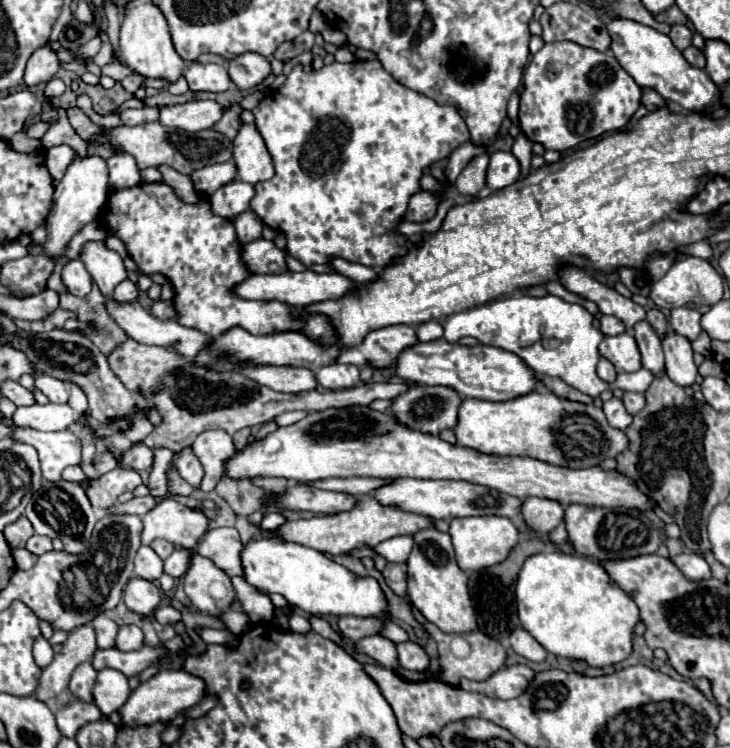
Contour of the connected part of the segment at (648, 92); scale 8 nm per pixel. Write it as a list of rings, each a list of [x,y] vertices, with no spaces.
[[[643,87],[643,89],[641,89],[641,103],[643,103],[649,111],[655,111],[655,109],[659,109],[659,107],[665,105],[665,99],[663,99],[657,91]]]

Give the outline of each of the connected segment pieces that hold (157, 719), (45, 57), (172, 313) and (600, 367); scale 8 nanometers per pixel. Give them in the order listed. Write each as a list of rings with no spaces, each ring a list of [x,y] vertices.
[[[161,669],[155,677],[141,683],[127,699],[127,703],[119,709],[123,725],[139,727],[151,723],[167,723],[175,719],[181,711],[197,705],[205,697],[205,681],[197,675],[191,675],[183,669]]]
[[[41,47],[27,61],[25,85],[35,87],[35,85],[41,85],[41,83],[47,83],[49,79],[55,77],[55,73],[59,69],[61,69],[61,63],[59,63],[57,55],[49,47]]]
[[[157,299],[151,303],[151,309],[149,313],[157,319],[175,319],[177,317],[177,307],[175,307],[175,301],[169,299],[169,301],[163,301],[163,299]]]
[[[601,357],[599,363],[597,363],[597,375],[599,375],[603,381],[615,381],[617,371],[615,371],[615,367],[613,367],[611,361],[607,361],[605,357]]]

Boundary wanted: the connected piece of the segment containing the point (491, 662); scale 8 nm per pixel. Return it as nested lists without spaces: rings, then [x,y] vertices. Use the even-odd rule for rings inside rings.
[[[413,609],[413,613],[419,619],[419,623],[423,623],[423,627],[431,633],[431,637],[437,641],[437,649],[439,649],[439,671],[435,675],[437,681],[443,681],[443,683],[453,685],[453,687],[457,687],[463,677],[473,679],[473,681],[483,681],[485,677],[491,677],[497,669],[501,669],[505,665],[505,657],[507,655],[505,655],[503,645],[497,643],[495,639],[487,637],[485,633],[481,633],[481,631],[453,633],[453,635],[451,633],[443,633],[435,625],[427,623],[417,609]]]

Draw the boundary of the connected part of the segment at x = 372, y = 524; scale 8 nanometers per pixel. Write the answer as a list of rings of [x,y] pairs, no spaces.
[[[365,495],[365,499],[357,499],[357,509],[349,513],[337,513],[337,515],[319,515],[313,519],[297,519],[297,521],[285,521],[279,529],[267,531],[265,537],[279,537],[281,541],[299,543],[311,549],[317,549],[321,553],[329,555],[341,555],[349,553],[351,549],[363,549],[363,547],[375,547],[377,543],[397,537],[397,535],[413,535],[425,527],[431,527],[429,517],[421,517],[415,513],[405,513],[401,509],[385,509],[383,505],[377,505],[373,497]]]

